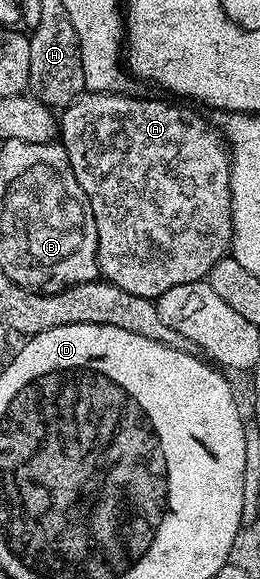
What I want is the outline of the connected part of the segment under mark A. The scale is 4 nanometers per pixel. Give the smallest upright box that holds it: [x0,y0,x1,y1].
[58,90,232,298]

